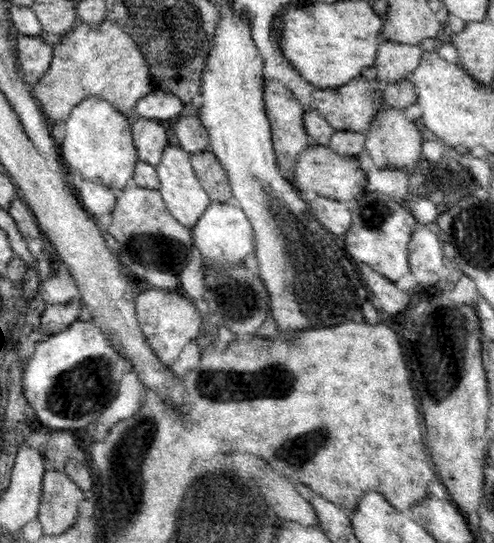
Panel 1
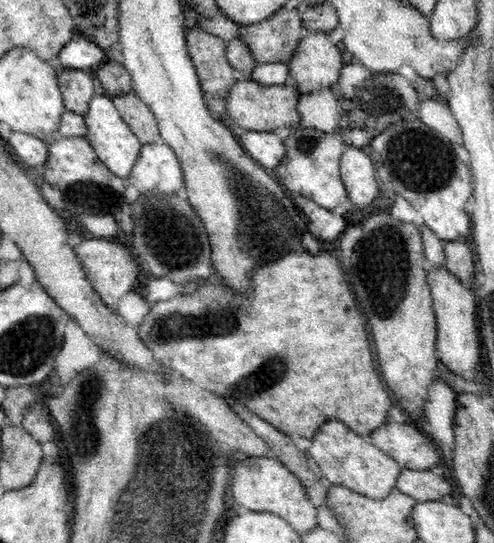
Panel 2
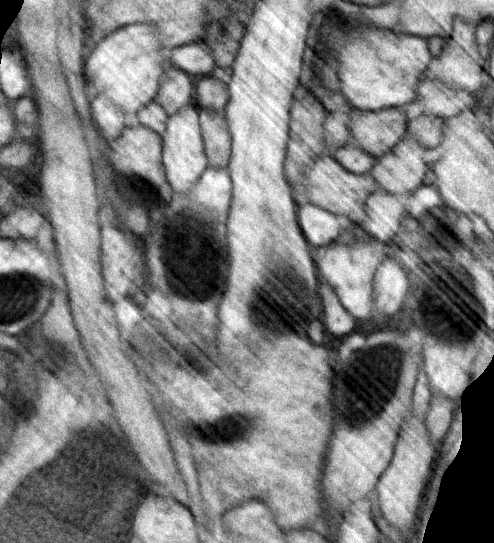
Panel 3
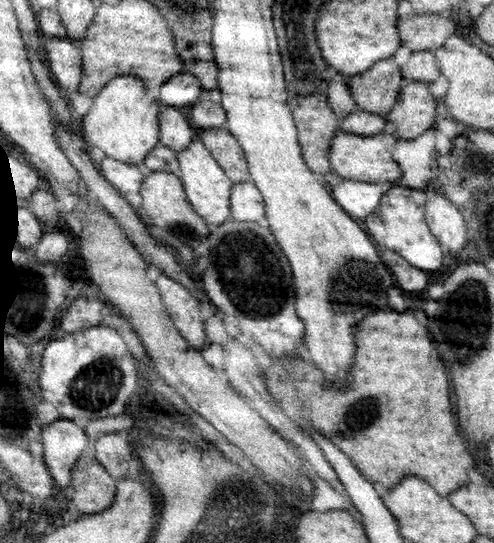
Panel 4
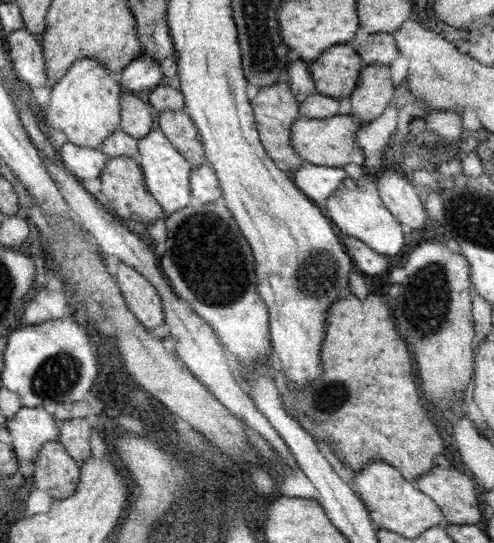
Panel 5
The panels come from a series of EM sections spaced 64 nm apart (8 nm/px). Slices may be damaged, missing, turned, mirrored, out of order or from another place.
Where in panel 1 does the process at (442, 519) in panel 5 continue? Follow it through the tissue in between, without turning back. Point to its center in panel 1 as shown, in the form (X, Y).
(390, 535)

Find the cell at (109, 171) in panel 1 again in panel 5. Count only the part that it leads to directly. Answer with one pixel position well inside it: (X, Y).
(87, 104)

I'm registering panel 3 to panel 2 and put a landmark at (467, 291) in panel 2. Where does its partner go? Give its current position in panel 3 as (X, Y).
(433, 443)

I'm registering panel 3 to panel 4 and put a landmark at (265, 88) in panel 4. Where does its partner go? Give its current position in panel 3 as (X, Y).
(276, 88)

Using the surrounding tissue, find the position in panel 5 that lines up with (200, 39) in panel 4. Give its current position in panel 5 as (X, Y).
(156, 26)

